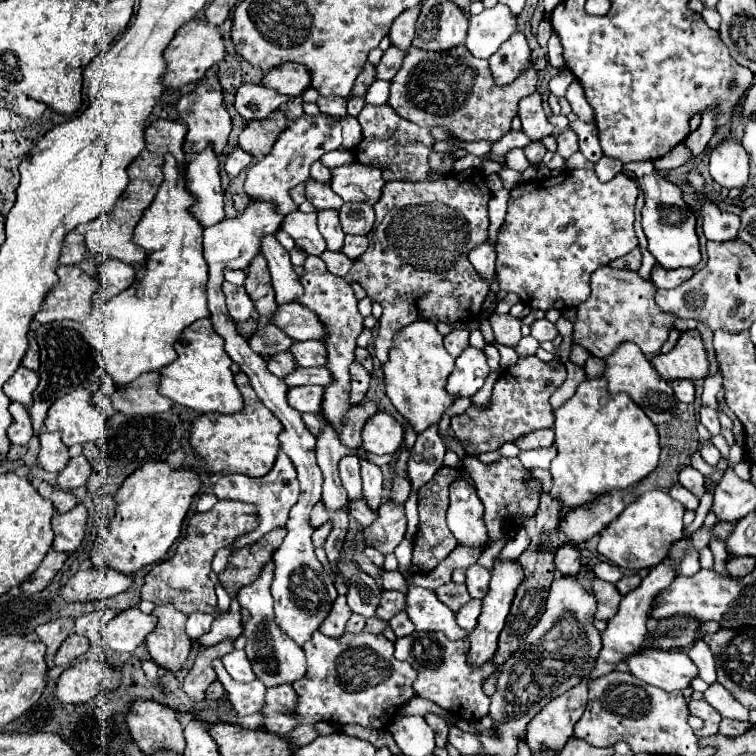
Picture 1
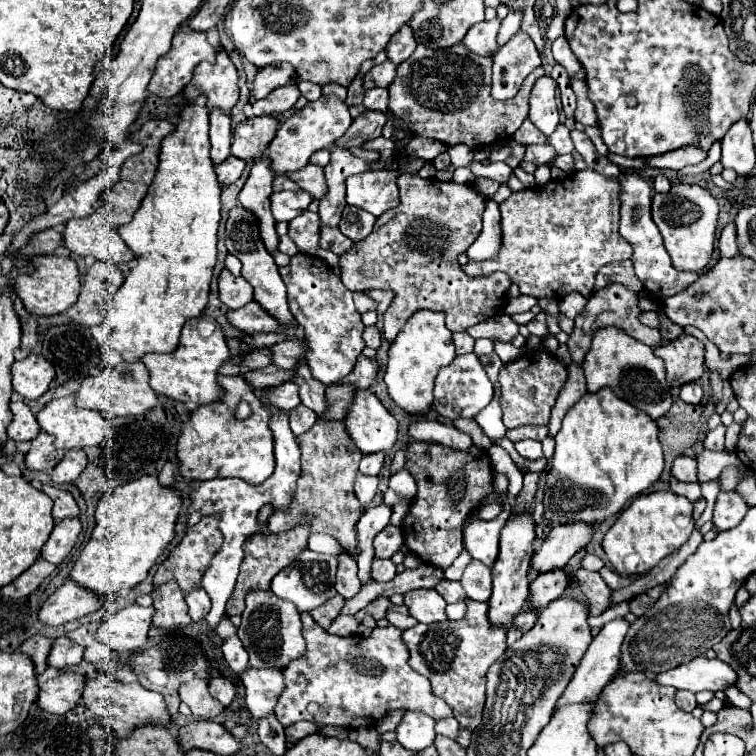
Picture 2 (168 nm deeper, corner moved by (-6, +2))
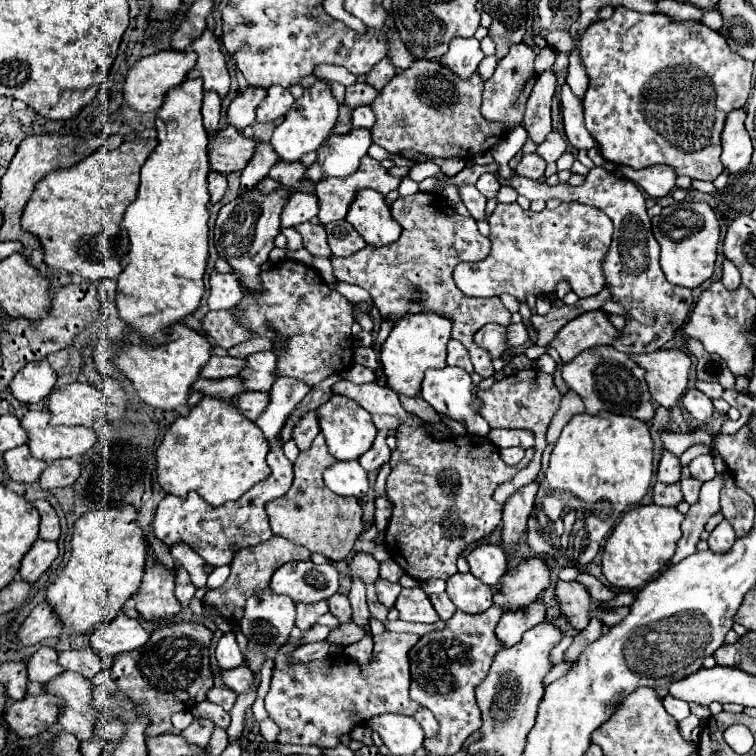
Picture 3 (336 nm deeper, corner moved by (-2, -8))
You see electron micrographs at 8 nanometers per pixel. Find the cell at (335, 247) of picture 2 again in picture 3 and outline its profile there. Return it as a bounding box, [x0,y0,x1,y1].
[295,222,331,258]

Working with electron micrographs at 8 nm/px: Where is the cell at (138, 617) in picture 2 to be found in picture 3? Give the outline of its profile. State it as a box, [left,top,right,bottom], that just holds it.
[91,614,149,656]

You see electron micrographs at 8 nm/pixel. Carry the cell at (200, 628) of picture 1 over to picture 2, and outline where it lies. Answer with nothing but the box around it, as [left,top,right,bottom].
[185,588,209,622]

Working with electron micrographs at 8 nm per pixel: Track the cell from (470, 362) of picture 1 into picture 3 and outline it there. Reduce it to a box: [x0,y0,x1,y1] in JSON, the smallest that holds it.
[421,366,489,436]

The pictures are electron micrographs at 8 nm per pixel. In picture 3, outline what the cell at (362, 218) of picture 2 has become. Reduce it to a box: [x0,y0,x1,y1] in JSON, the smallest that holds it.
[325,220,365,256]

